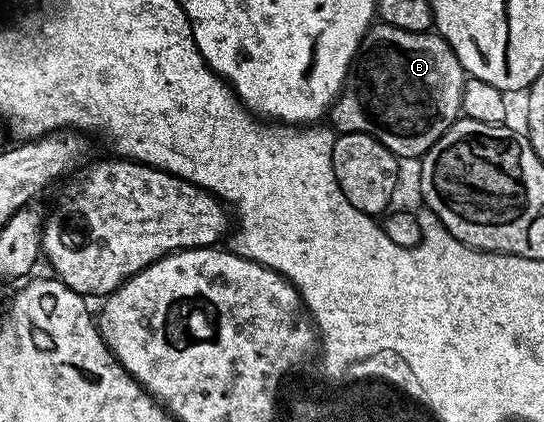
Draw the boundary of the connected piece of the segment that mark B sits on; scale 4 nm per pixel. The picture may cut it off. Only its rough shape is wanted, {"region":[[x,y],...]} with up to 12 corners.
{"region":[[371,25],[328,111],[421,159],[467,77],[436,32]]}

